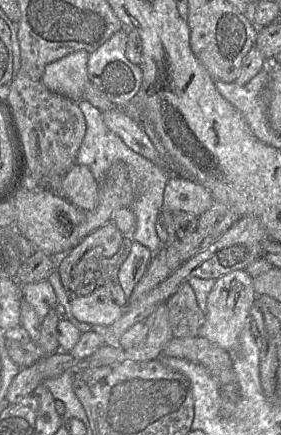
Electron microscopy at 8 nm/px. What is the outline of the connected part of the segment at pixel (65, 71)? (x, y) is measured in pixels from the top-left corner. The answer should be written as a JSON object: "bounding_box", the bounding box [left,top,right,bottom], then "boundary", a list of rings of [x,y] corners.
{"bounding_box":[40,51,89,102],"boundary":[[[87,51],[73,52],[48,64],[40,81],[50,91],[79,102],[83,99],[85,88],[89,83],[88,60]]]}

